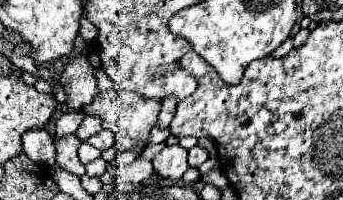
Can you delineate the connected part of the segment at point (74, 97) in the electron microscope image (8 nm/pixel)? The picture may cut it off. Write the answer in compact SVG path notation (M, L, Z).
M75 56L65 66L63 74L59 76L63 90L67 92L67 110L69 112L83 112L87 104L99 94L97 80L93 76L93 66L85 56Z

